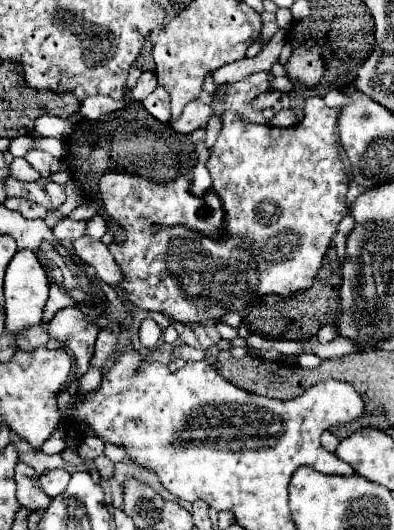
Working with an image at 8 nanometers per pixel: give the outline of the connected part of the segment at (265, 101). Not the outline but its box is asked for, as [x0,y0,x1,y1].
[250,91,280,111]

